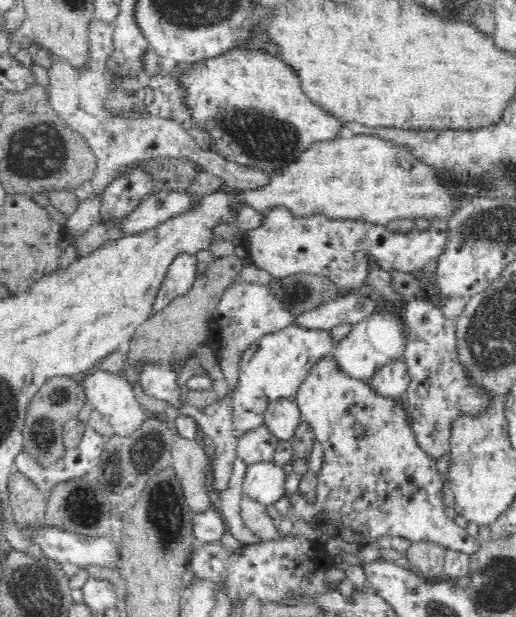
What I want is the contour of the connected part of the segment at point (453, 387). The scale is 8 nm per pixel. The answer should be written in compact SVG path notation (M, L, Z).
M416 297L406 301L402 315L407 333L407 344L402 360L408 367L411 380L408 390L405 392L406 400L404 402L406 404L404 404L403 411L418 446L436 461L450 452L450 436L452 436L452 426L456 420L480 418L492 408L494 399L487 388L482 387L480 383L468 376L467 368L460 361L460 354L456 349L456 322L444 316L441 308L434 306L428 299Z

